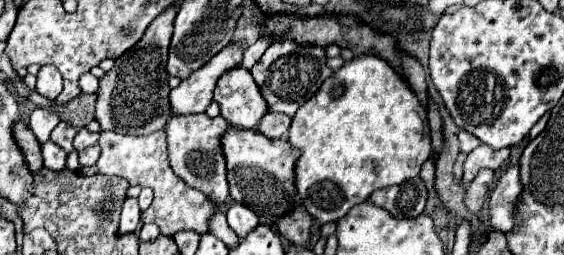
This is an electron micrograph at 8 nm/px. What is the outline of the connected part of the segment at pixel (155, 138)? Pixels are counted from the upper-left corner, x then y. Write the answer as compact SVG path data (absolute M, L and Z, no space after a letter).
M166 129L154 131L146 137L132 137L132 135L120 135L114 131L102 131L100 133L100 159L96 161L98 173L104 175L116 175L126 179L130 185L150 187L154 191L152 205L142 211L141 222L156 223L162 231L162 235L174 235L182 229L198 231L200 235L208 231L206 221L218 211L214 203L200 191L188 187L180 177L174 175L170 163L168 163L168 149L166 149Z

